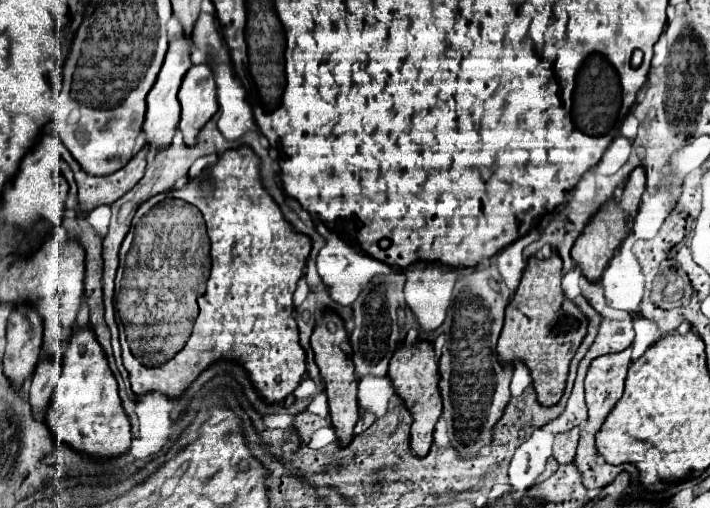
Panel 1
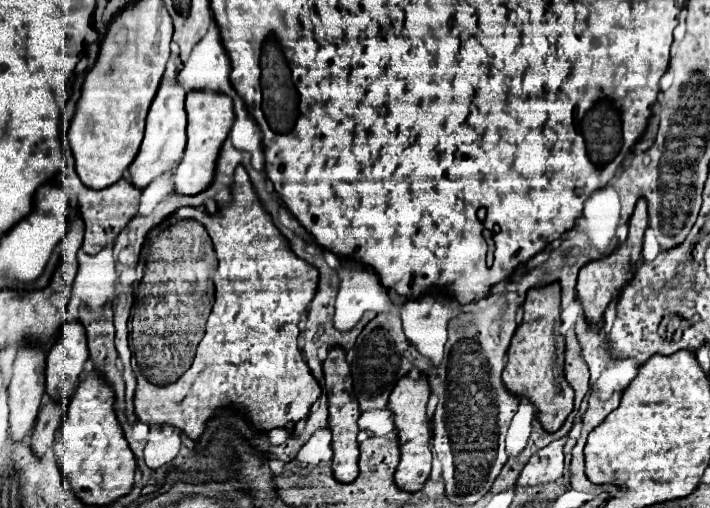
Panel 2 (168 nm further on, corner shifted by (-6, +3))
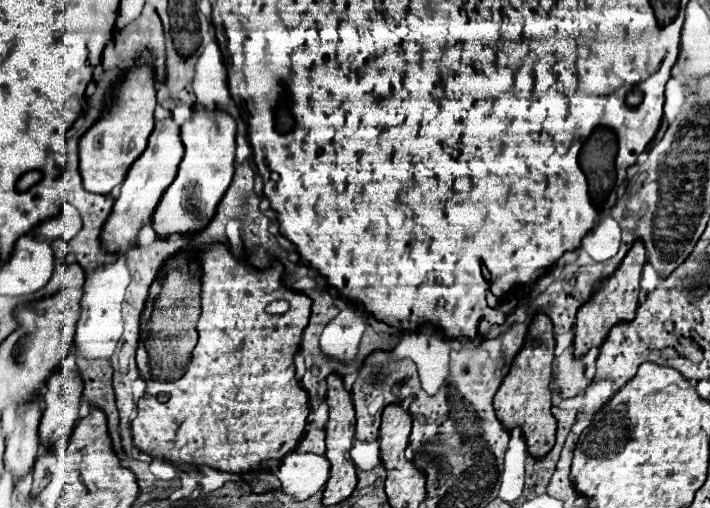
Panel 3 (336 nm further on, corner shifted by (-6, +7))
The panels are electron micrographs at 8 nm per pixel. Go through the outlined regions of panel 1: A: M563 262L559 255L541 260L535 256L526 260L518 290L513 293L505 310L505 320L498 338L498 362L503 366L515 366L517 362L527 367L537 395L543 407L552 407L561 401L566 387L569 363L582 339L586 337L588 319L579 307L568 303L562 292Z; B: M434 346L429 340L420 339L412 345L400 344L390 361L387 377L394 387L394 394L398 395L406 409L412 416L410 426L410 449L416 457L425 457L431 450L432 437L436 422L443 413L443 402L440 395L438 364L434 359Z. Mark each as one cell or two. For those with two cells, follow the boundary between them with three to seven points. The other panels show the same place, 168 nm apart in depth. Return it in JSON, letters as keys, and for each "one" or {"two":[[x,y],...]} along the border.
{"A":"one","B":"one"}

